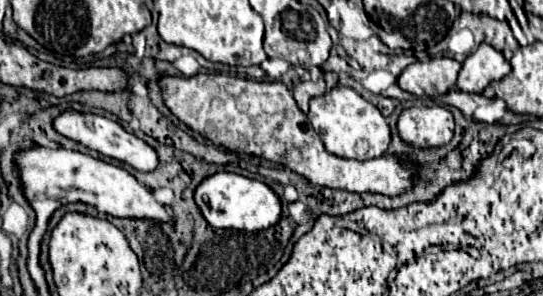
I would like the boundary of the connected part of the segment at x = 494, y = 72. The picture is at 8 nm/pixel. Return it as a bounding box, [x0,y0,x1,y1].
[455,43,511,93]

